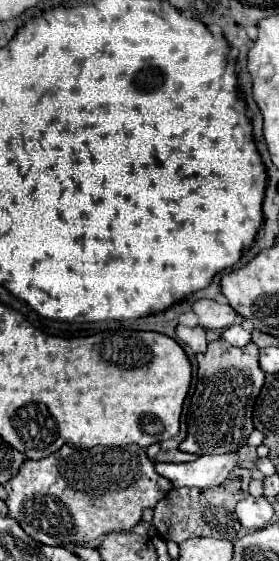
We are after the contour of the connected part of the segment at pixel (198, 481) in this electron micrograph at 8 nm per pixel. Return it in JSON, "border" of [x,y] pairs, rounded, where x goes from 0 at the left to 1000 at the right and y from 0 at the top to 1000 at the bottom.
{"border":[[[853,807],[810,811],[724,811],[688,825],[559,825],[566,847],[616,857],[638,868],[746,872],[789,865],[817,843],[853,829]]]}

